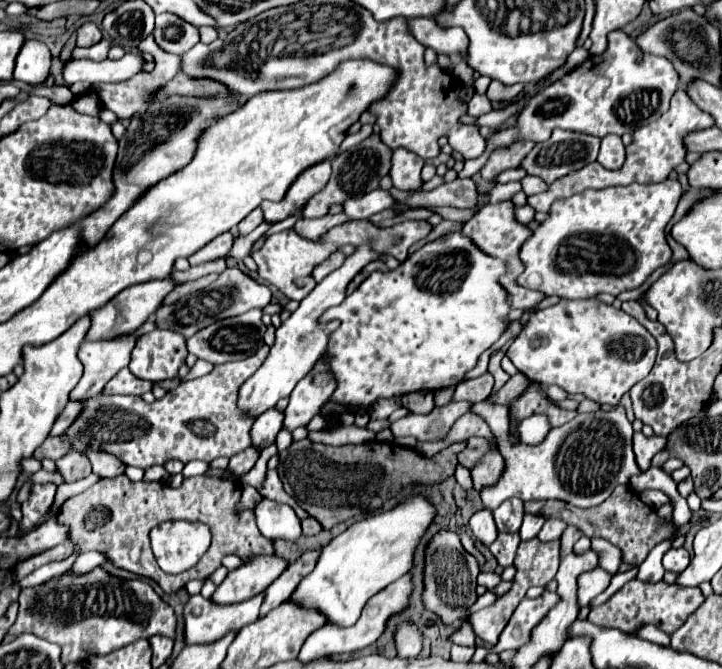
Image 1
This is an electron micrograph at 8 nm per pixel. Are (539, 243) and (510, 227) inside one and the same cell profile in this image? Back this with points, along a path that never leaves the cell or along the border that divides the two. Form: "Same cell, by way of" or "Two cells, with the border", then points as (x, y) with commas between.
Two cells, with the border (534, 231), (533, 236), (530, 236), (530, 239), (526, 240), (526, 243), (521, 247), (520, 260), (525, 263), (525, 268), (521, 276), (518, 277)

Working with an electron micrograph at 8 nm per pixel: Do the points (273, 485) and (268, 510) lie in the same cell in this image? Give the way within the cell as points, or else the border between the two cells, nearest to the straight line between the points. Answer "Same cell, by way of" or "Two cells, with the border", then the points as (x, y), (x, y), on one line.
Two cells, with the border (263, 498), (272, 499), (273, 501), (277, 501), (277, 503), (290, 505), (297, 512), (297, 515), (302, 520)

